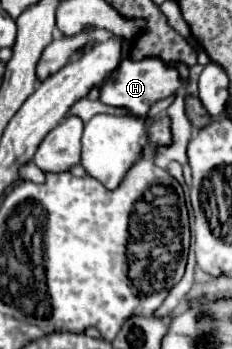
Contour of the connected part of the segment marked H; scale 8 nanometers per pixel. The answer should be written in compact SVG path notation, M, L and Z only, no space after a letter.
M125 57L119 65L119 73L115 75L115 79L107 79L107 83L99 87L99 101L111 107L127 109L131 117L145 117L145 113L153 103L157 103L159 99L171 97L179 87L181 87L179 73L175 69L169 69L161 59L133 61Z

